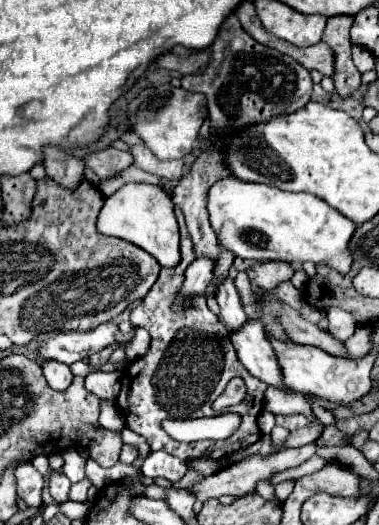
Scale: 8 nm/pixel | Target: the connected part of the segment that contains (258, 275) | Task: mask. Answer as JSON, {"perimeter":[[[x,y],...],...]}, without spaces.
{"perimeter":[[[279,260],[257,262],[255,266],[251,266],[247,270],[251,284],[261,288],[261,290],[267,290],[267,292],[277,288],[277,284],[281,284],[285,280],[291,280],[293,272],[295,270],[293,270],[293,266],[289,262],[279,262]]]}

